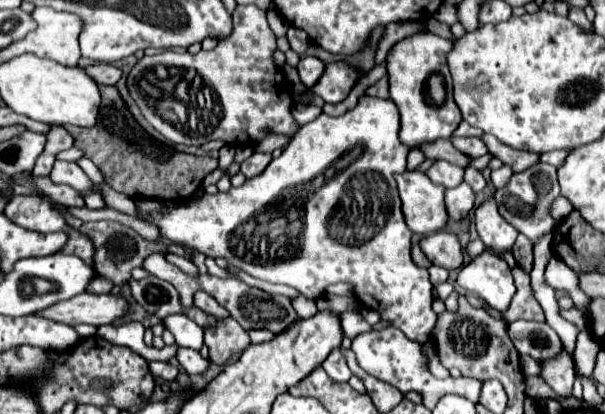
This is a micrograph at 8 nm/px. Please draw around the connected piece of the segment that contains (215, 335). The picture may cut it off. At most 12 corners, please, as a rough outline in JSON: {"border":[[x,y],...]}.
{"border":[[232,317],[204,329],[210,363],[224,365],[250,345]]}

